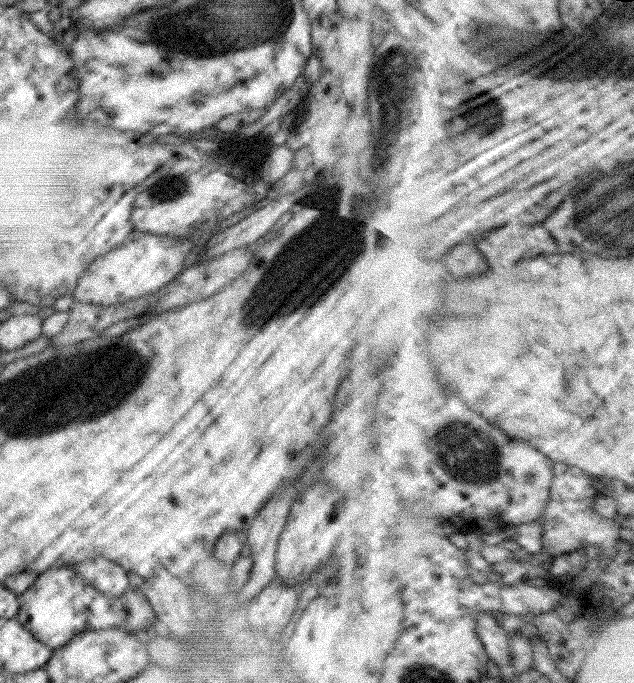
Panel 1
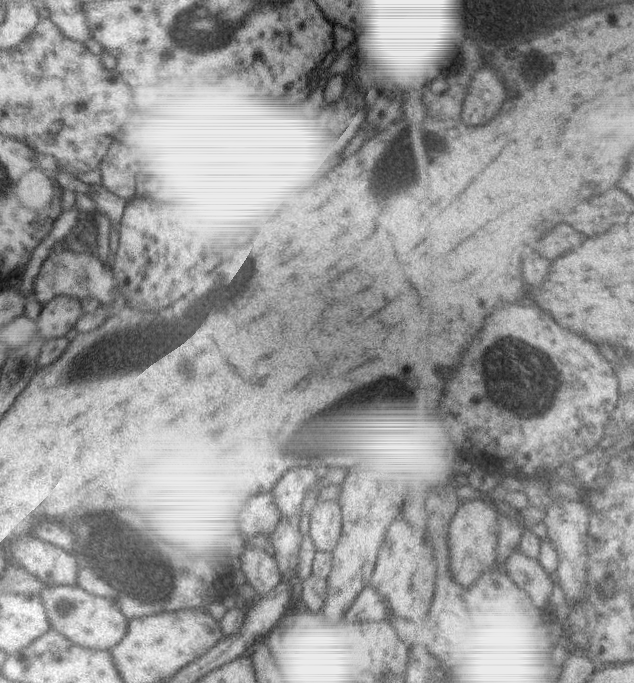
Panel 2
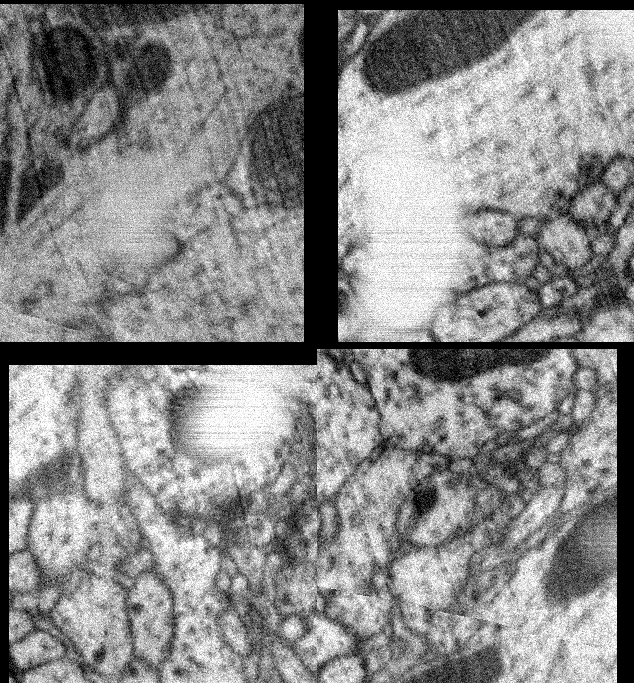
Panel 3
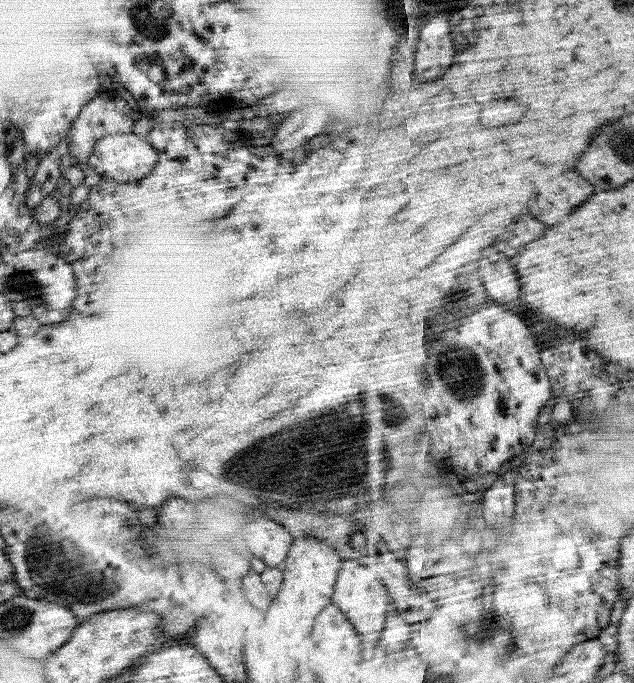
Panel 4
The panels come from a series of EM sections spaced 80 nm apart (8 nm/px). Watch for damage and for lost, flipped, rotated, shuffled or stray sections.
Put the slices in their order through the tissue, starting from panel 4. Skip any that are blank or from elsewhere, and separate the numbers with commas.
4, 2, 3, 1

